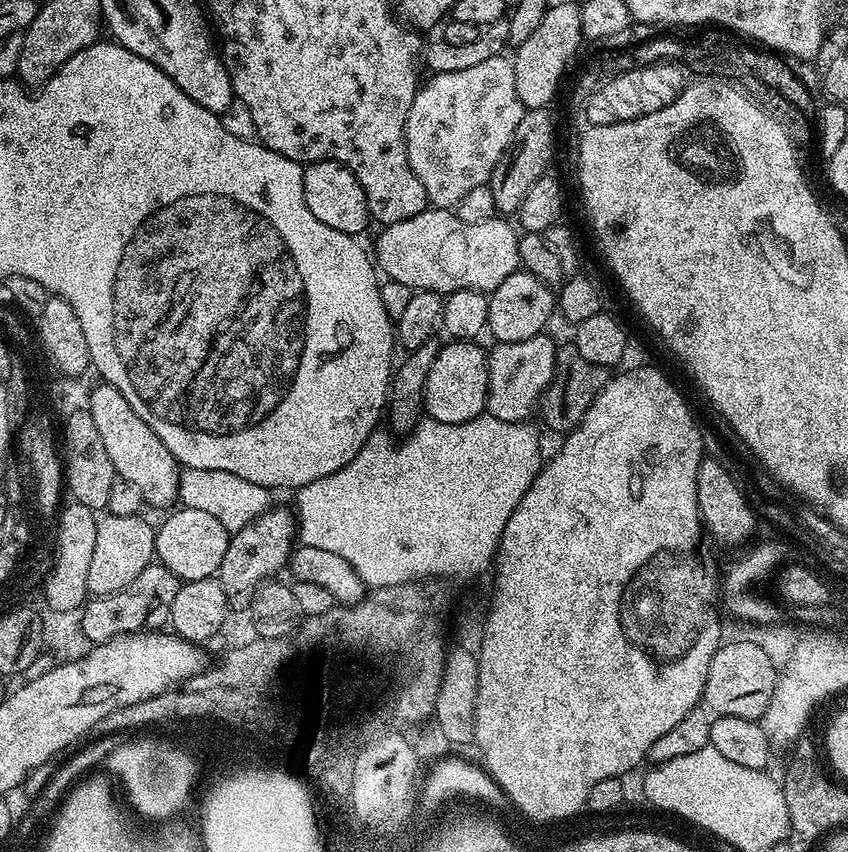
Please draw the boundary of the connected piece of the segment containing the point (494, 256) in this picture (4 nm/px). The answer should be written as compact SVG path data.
M429 206L422 214L406 218L406 222L381 227L376 252L374 248L374 260L387 279L413 290L428 289L447 294L473 288L490 294L520 268L520 236L517 229L512 229L504 220L507 219L462 222L455 211Z

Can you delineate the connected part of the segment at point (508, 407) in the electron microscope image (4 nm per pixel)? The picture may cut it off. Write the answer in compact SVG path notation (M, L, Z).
M541 334L534 338L526 338L526 342L497 343L493 352L487 353L488 357L488 403L487 415L498 418L502 422L524 422L529 419L528 415L537 411L540 397L548 389L552 381L552 375L556 372L557 341L554 342L548 334Z

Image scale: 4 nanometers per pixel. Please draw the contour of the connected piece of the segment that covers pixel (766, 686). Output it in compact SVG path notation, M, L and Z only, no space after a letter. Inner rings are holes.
M753 642L721 643L714 658L710 658L702 700L716 716L754 720L757 712L763 711L764 705L768 703L771 690L772 666L759 646Z

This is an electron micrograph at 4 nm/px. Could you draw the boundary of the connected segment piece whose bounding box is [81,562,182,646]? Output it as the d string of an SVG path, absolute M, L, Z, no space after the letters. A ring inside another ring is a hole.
M153 562L142 570L142 574L138 574L138 578L134 578L134 582L130 582L130 586L126 586L126 590L118 590L118 594L92 596L81 611L89 645L106 644L119 636L130 636L141 631L147 625L144 623L152 607L171 609L174 594L178 594L181 583L165 564Z

